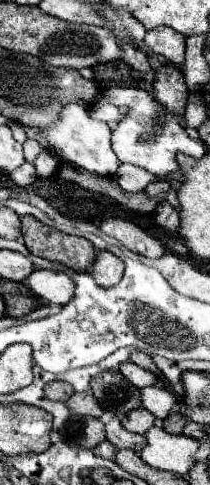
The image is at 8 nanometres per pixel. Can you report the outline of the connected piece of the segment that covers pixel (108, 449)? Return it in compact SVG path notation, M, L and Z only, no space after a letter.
M107 439L105 441L101 441L101 445L97 445L95 449L93 449L93 453L95 455L99 455L99 457L103 457L103 459L115 459L115 445L113 443L109 443Z

